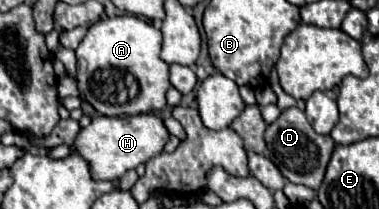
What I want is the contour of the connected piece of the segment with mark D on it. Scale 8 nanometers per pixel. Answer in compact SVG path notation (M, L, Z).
M299 108L283 110L283 114L273 124L267 126L265 142L267 142L267 148L265 148L263 154L281 170L281 174L289 182L309 186L315 192L319 190L319 186L323 182L325 168L327 168L329 158L331 158L331 152L335 148L335 142L333 142L331 136L317 134L313 130L313 126L307 122L305 112L301 112Z

